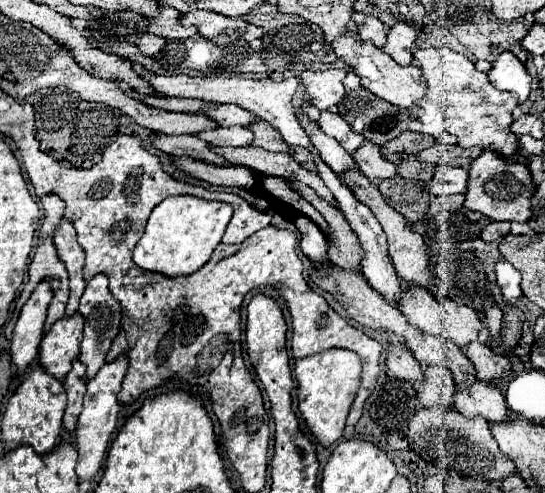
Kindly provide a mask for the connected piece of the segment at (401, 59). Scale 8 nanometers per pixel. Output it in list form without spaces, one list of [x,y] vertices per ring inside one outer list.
[[[407,23],[393,25],[387,33],[387,43],[383,45],[383,51],[397,63],[411,65],[413,49],[415,49],[415,29],[409,27]]]

